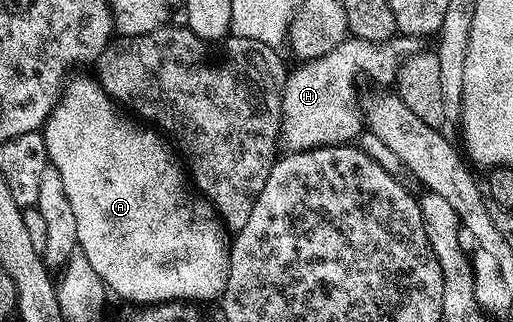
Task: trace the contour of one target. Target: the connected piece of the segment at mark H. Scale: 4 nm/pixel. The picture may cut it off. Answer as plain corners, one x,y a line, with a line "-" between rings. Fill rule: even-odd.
347,37
330,49
324,56
301,62
287,72
280,93
280,136
278,143
285,152
309,151
315,147
343,147
351,144
352,139
362,131
362,112
356,95
356,73
362,67
376,82
395,84
396,69
402,60
417,50
418,43
412,37
393,37
384,43
362,41

